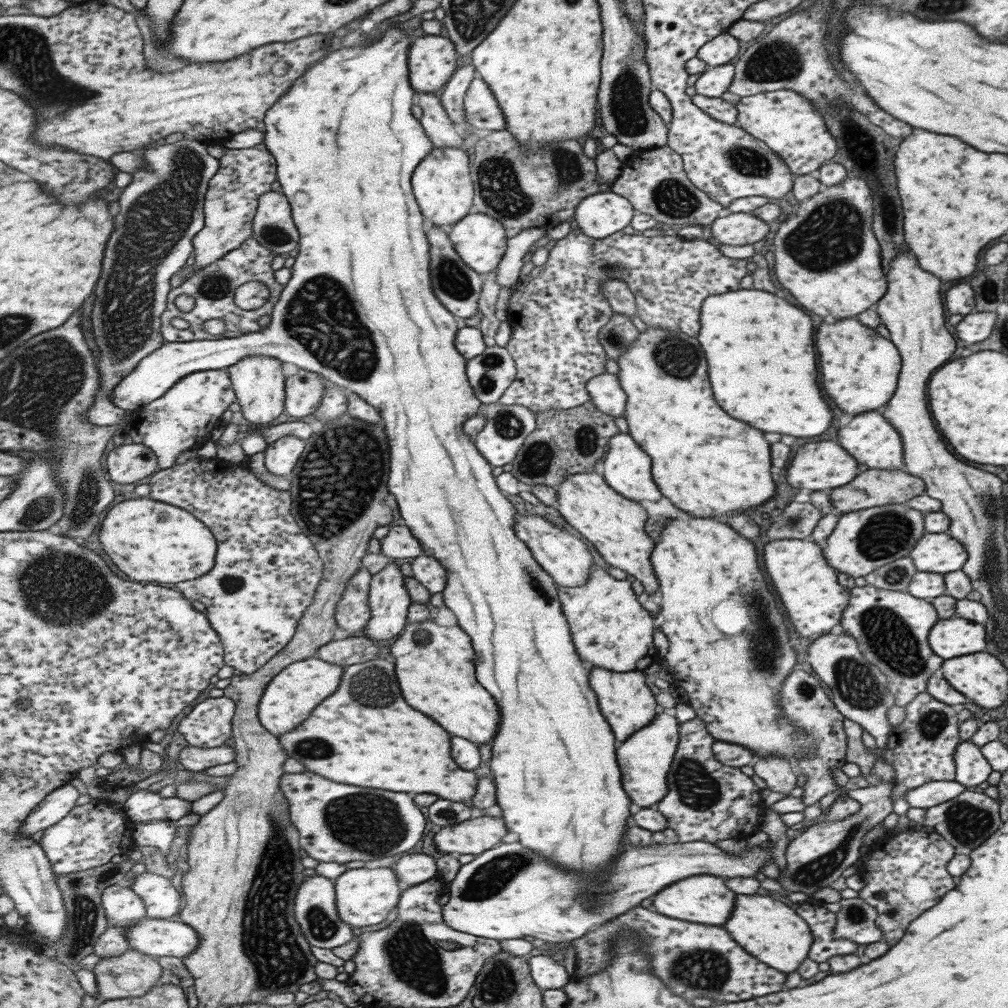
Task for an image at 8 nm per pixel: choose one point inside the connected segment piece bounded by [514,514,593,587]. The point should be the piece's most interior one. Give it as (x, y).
(568, 559)

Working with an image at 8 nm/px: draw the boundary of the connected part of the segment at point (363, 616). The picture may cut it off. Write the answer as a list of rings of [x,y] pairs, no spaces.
[[[362,568],[352,578],[348,588],[345,589],[344,597],[337,605],[338,626],[348,632],[364,632],[371,620],[370,586],[372,578],[371,572]]]

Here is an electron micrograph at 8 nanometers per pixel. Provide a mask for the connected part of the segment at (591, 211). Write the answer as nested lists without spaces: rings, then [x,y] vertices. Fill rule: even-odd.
[[[613,191],[597,192],[584,198],[577,207],[575,221],[593,240],[603,240],[631,225],[635,211],[624,195]]]

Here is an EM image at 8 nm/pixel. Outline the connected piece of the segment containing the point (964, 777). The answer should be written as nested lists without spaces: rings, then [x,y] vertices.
[[[959,742],[955,745],[953,763],[955,763],[954,780],[964,787],[977,786],[992,771],[987,760],[981,755],[978,746],[969,742]]]

